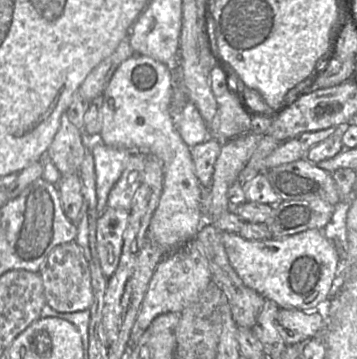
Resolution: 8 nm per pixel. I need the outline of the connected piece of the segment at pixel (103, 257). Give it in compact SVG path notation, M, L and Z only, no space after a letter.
M107 207L97 219L96 251L106 278L117 268L128 216L129 210Z

